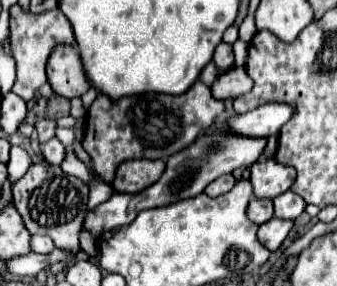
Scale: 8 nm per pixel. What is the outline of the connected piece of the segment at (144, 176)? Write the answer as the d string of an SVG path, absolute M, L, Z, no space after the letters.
M129 159L117 167L113 189L121 193L139 193L153 185L165 171L165 163L161 159Z

